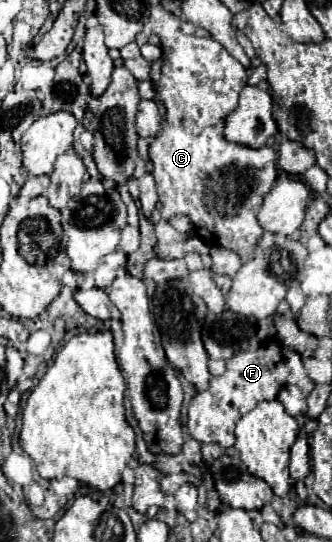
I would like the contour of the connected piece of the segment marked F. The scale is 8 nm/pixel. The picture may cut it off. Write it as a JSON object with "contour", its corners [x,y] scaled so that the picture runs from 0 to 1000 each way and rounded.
{"contour":[[[813,635],[807,642],[771,642],[717,649],[681,664],[681,686],[639,694],[627,720],[596,723],[566,749],[566,801],[608,815],[645,815],[675,827],[705,819],[705,782],[753,760],[777,742],[825,738],[837,723],[837,694],[825,690],[831,672],[855,661],[849,635]]]}

